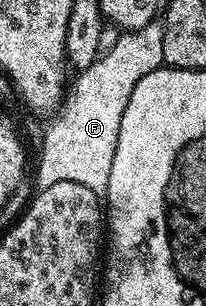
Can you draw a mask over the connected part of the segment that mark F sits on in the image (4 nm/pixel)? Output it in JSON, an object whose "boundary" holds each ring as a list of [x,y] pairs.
{"boundary":[[[153,21],[140,30],[119,35],[109,51],[107,48],[87,69],[77,74],[73,93],[71,90],[60,111],[50,121],[53,122],[44,135],[36,171],[39,188],[74,181],[98,196],[107,194],[122,114],[138,81],[163,66],[161,22]]]}

